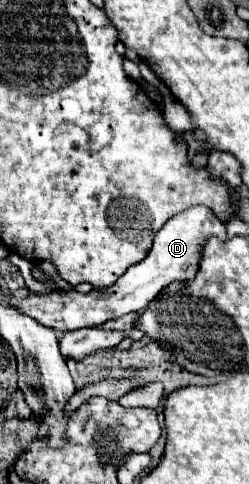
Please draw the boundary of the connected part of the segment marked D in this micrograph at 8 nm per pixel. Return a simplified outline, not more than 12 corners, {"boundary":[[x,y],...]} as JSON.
{"boundary":[[193,206],[111,288],[35,294],[17,310],[69,332],[141,312],[195,278],[203,242],[227,226]]}

